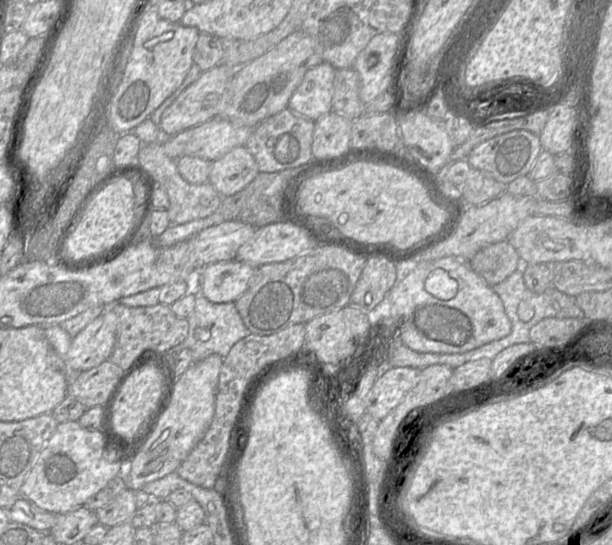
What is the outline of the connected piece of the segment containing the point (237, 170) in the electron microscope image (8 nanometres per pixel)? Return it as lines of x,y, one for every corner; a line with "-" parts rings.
240,146
212,162
208,182
222,197
229,197
248,186
258,173
254,157
245,146

